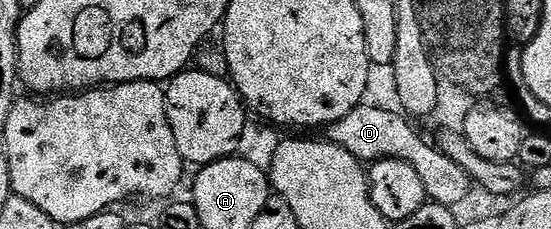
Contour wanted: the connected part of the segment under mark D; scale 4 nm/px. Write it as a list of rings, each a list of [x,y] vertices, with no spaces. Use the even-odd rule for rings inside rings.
[[[369,104],[360,105],[352,112],[348,112],[348,116],[325,127],[325,141],[344,148],[344,152],[356,156],[363,164],[383,162],[386,158],[399,158],[412,164],[420,180],[424,180],[426,197],[429,201],[441,206],[458,208],[458,205],[469,196],[470,190],[472,191],[468,172],[464,172],[464,168],[460,168],[460,164],[456,164],[456,160],[449,158],[435,143],[433,146],[432,143],[425,142],[414,127],[417,125],[405,113],[395,110],[385,110],[382,106]]]

